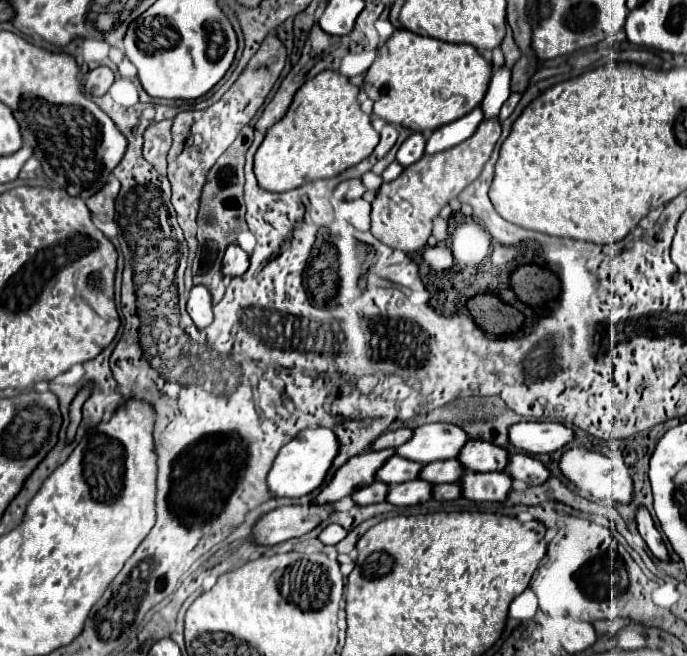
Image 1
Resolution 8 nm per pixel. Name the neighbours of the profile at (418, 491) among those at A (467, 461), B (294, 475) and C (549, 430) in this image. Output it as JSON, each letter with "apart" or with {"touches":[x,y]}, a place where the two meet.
{"A":"apart","B":"apart","C":"apart"}

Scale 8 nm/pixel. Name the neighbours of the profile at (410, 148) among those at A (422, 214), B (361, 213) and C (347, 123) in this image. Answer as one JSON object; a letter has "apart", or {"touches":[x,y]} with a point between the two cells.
{"A":{"touches":[414,162]},"B":"apart","C":"apart"}

